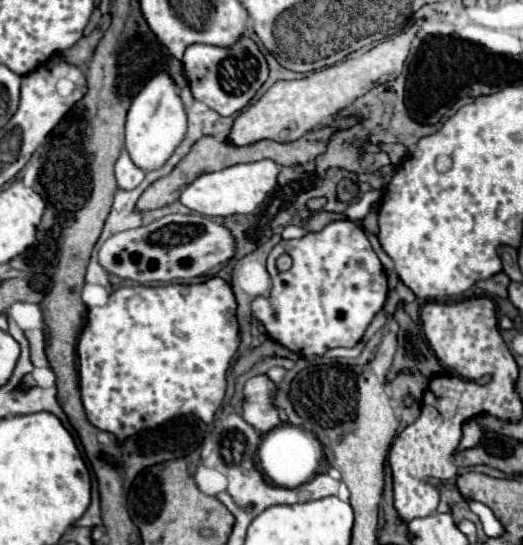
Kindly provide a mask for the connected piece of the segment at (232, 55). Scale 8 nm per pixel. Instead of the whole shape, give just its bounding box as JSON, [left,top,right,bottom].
[181,37,267,117]

